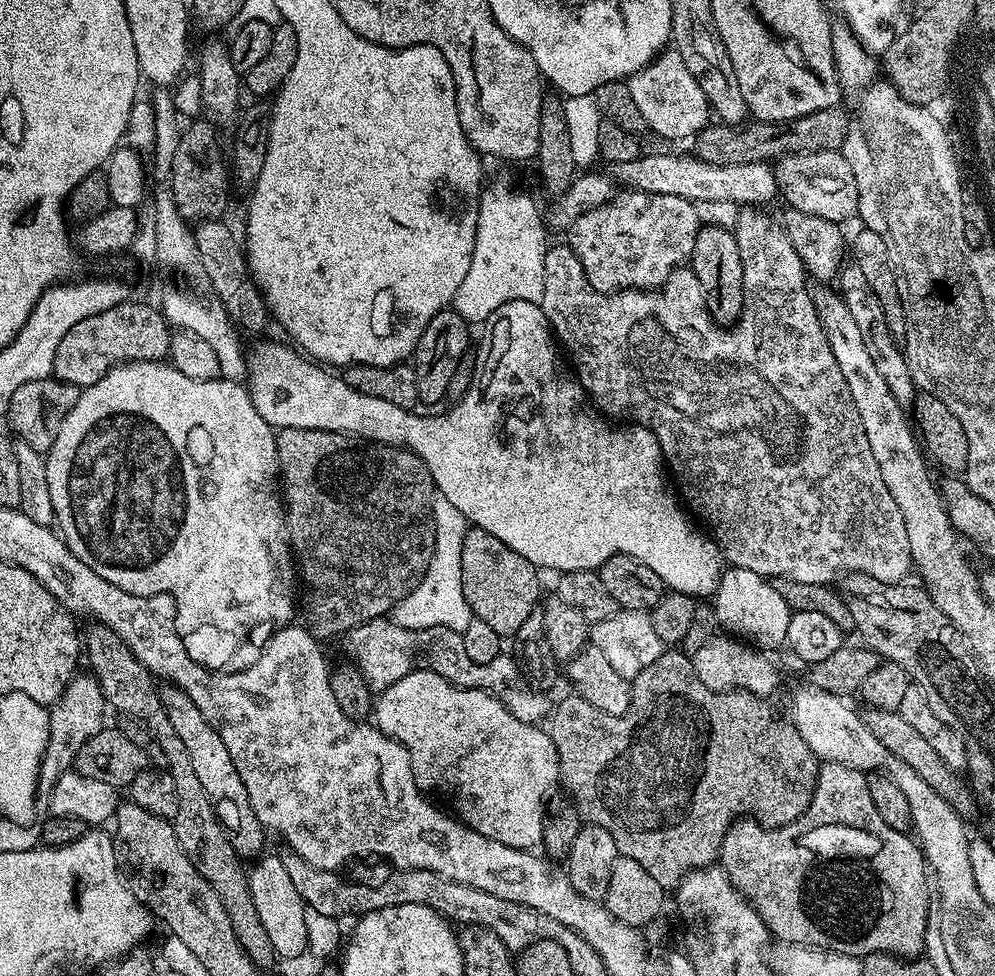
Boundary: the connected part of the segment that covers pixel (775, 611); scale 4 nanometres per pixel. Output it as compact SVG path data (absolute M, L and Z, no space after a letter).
M725 567L720 573L720 581L714 593L714 601L716 600L716 620L715 623L723 629L725 633L731 634L733 637L739 638L761 650L773 650L779 644L783 645L788 639L788 631L790 630L790 618L792 617L792 608L786 606L782 594L778 594L778 590L774 590L772 580L762 574L754 574L754 570L746 570L745 568Z

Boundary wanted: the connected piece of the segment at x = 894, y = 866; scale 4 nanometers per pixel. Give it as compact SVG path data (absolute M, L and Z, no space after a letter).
M821 763L820 773L816 775L816 786L812 789L812 803L798 819L786 826L765 828L751 818L738 818L733 824L729 824L720 847L718 864L730 878L732 885L746 897L752 908L760 915L769 933L777 941L786 944L806 944L809 948L825 948L831 952L850 954L857 958L869 956L871 952L889 952L891 956L916 958L924 951L924 939L930 925L928 919L930 876L926 871L922 849L908 832L890 830L890 826L886 826L882 818L878 818L878 810L874 810L874 801L870 799L868 776L856 768L847 768L844 764Z

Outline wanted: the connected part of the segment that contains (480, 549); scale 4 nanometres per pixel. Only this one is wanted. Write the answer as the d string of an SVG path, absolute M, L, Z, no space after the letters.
M469 527L462 542L462 590L466 594L466 602L473 617L488 623L502 638L515 637L518 626L522 626L522 622L526 622L526 618L530 618L530 614L537 611L542 600L539 575L541 573L536 565L522 558L522 554L514 554L514 550L506 546L506 542L498 542L498 538L494 538L494 534L486 534L486 530Z

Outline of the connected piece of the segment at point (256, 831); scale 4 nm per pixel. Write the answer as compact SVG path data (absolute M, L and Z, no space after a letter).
M175 686L160 688L160 701L166 710L166 718L170 718L174 730L182 737L190 763L198 773L202 790L206 790L206 798L216 806L216 813L222 826L228 831L230 842L237 856L241 858L256 858L265 851L264 836L266 829L258 822L258 814L254 814L254 806L250 806L250 798L246 794L246 786L242 786L242 778L238 778L238 770L234 770L234 758L230 758L230 750L226 750L226 742L222 742L222 734L206 722L202 710L194 706L190 694Z

